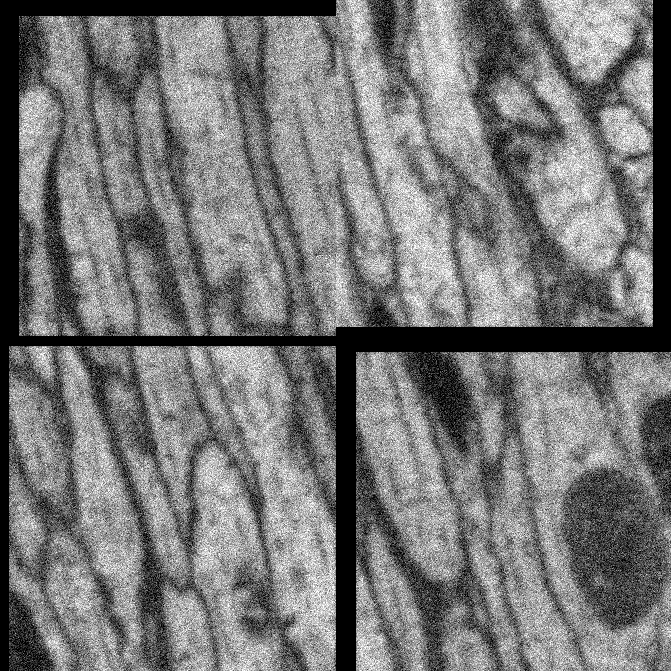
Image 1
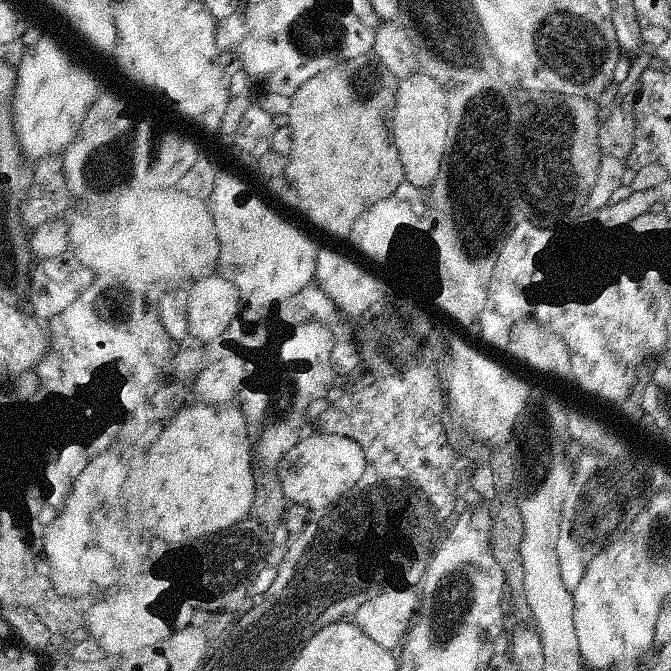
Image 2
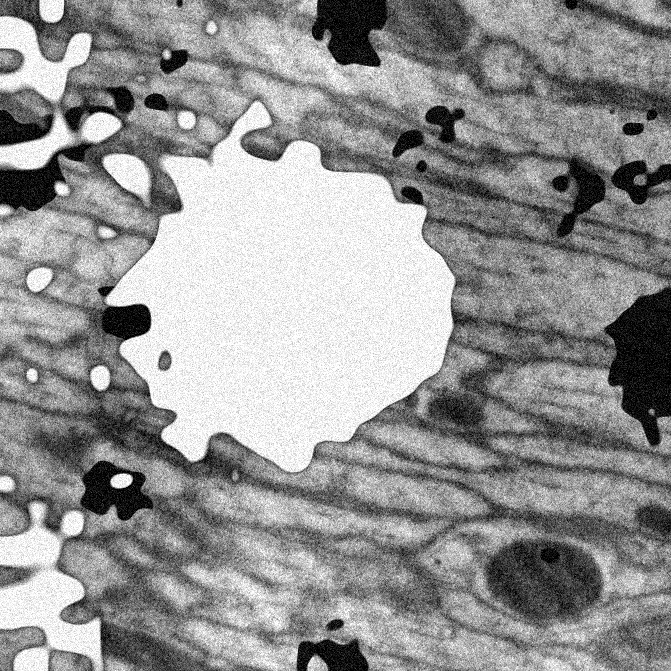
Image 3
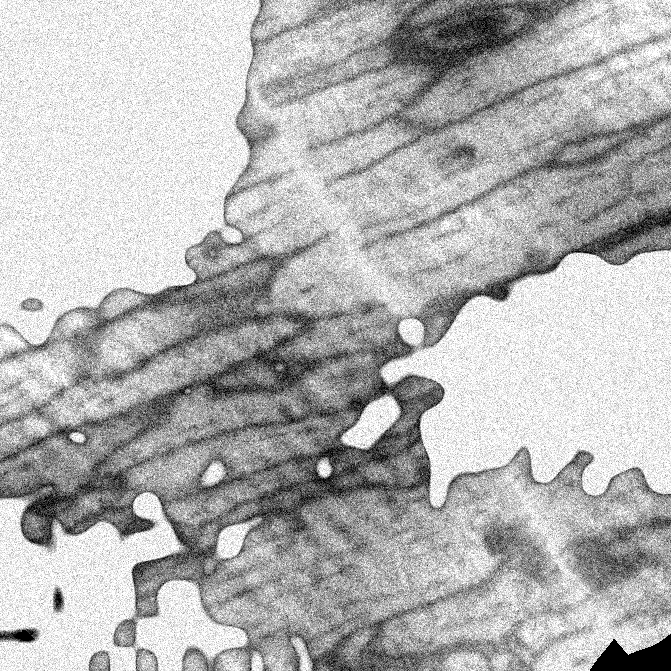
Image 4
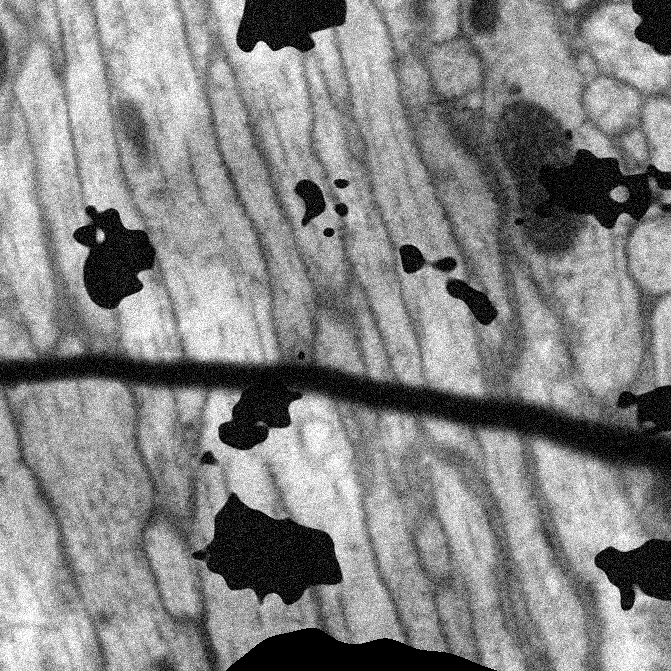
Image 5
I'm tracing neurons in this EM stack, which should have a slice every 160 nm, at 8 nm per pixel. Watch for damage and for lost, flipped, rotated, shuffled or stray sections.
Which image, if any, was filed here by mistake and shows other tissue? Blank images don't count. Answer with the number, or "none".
2

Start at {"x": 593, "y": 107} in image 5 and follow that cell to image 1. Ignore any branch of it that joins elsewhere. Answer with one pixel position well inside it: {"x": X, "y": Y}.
{"x": 621, "y": 130}

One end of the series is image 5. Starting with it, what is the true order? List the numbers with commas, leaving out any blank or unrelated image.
5, 3, 1, 4

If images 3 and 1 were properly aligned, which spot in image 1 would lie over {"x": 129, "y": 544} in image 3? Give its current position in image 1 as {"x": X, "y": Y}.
{"x": 13, "y": 458}

